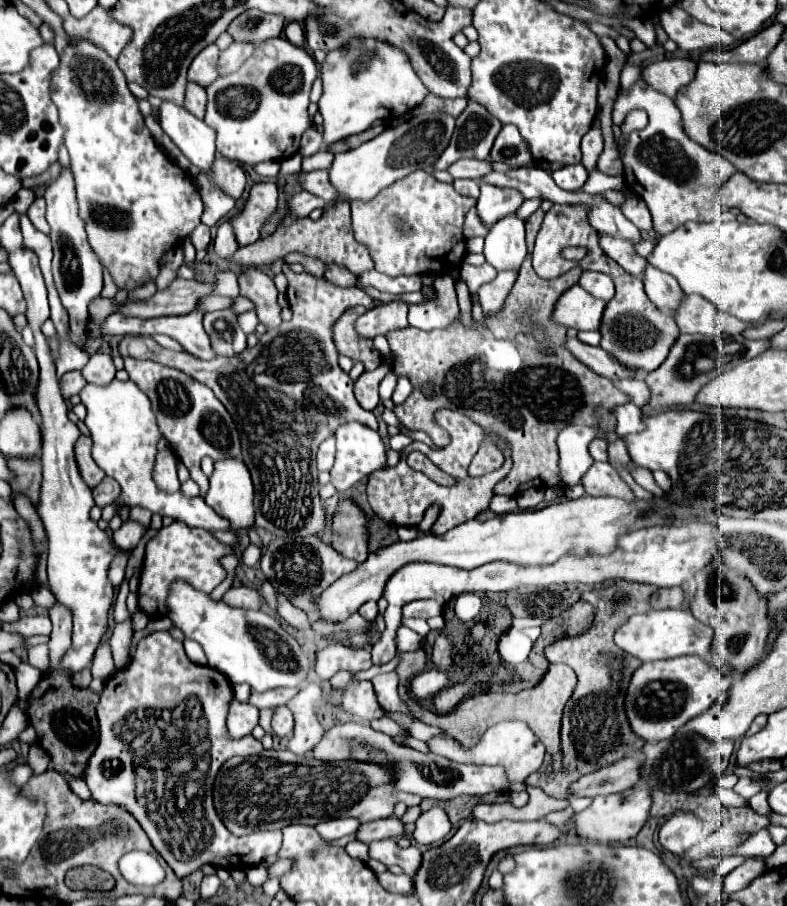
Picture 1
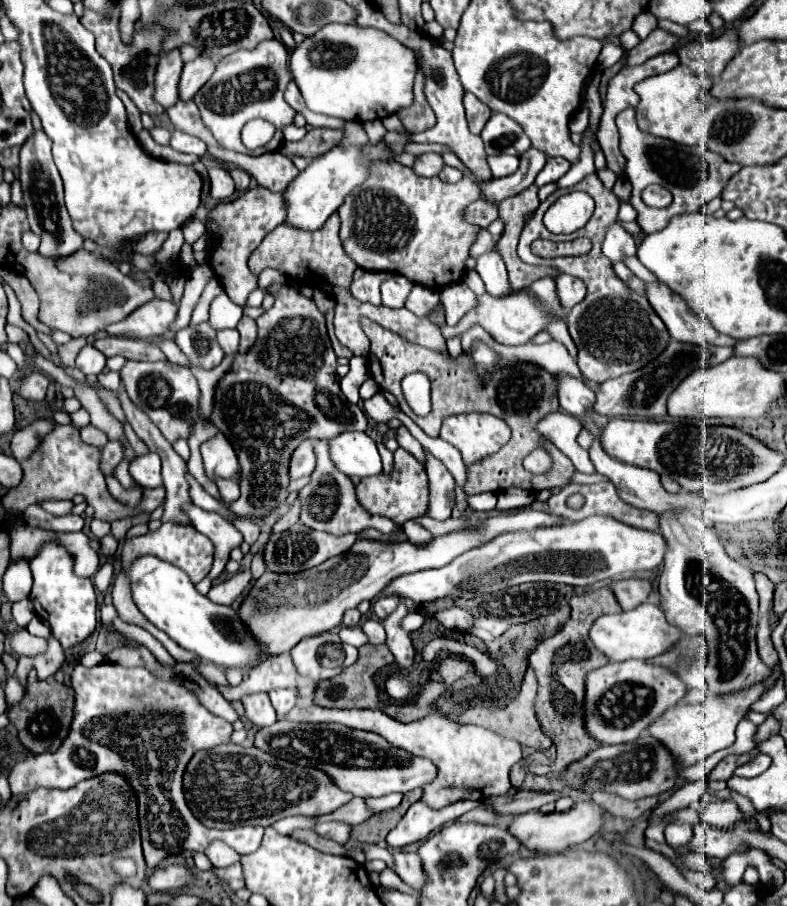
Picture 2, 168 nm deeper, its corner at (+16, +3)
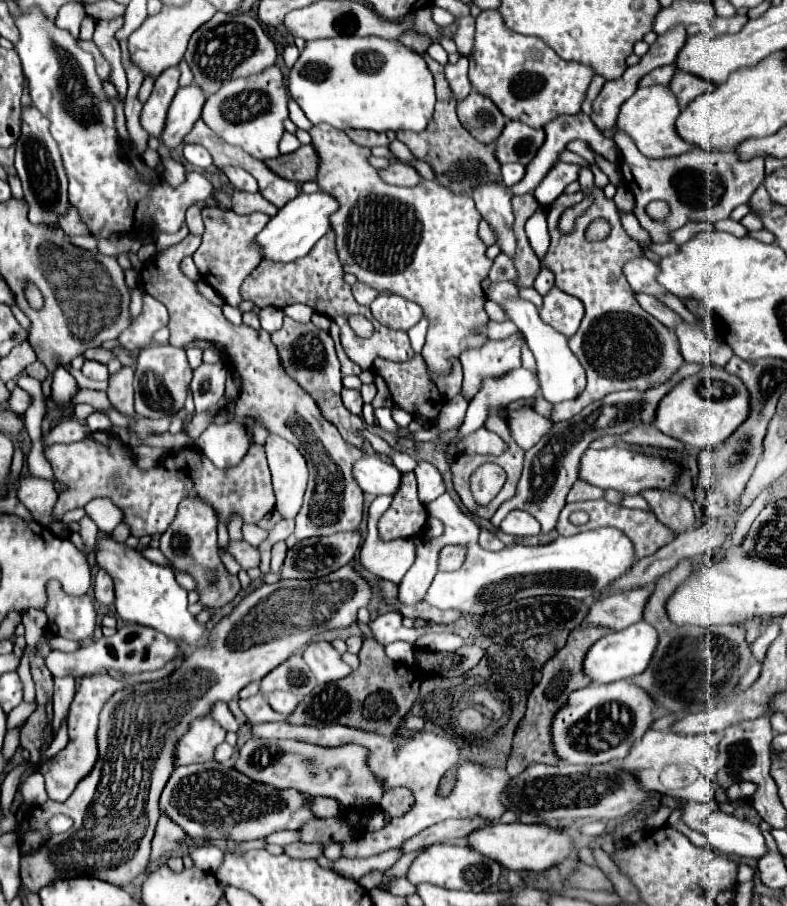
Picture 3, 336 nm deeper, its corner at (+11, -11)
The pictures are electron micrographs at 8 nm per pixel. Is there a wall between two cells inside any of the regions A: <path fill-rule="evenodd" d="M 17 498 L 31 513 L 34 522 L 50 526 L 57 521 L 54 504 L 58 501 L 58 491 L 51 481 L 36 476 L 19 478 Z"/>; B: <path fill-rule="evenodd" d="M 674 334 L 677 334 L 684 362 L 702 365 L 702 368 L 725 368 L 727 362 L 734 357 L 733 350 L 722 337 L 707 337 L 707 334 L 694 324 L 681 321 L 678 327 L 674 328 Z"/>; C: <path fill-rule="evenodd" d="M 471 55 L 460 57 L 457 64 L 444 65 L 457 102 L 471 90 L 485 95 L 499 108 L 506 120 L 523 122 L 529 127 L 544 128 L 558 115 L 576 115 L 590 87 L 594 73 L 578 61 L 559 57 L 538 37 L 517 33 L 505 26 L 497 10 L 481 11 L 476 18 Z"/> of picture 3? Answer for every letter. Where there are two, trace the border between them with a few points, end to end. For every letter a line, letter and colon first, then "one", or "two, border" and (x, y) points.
A: one
B: one
C: two, border (468, 58), (467, 75), (473, 89)

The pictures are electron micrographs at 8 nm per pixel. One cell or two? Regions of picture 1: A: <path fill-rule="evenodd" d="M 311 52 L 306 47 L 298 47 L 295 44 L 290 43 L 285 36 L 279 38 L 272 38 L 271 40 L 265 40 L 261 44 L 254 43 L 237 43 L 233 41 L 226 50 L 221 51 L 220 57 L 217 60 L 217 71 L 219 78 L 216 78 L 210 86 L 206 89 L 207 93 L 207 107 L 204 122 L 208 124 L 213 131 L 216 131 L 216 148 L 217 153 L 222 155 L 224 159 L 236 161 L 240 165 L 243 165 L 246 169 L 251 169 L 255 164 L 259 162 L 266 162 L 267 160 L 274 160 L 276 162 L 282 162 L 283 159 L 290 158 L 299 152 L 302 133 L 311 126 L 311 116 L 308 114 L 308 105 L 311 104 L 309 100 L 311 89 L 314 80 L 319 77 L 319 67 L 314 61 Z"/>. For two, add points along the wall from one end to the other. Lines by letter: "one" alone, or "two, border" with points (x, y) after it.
A: two, border (256, 45), (251, 54), (235, 71), (219, 77)

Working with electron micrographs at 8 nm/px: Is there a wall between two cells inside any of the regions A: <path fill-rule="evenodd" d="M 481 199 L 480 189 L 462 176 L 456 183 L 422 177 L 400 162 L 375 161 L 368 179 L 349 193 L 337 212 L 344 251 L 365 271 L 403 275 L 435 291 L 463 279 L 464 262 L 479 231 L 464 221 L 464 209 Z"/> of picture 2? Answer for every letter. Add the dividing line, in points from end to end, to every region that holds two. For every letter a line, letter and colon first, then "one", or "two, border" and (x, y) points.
A: one

